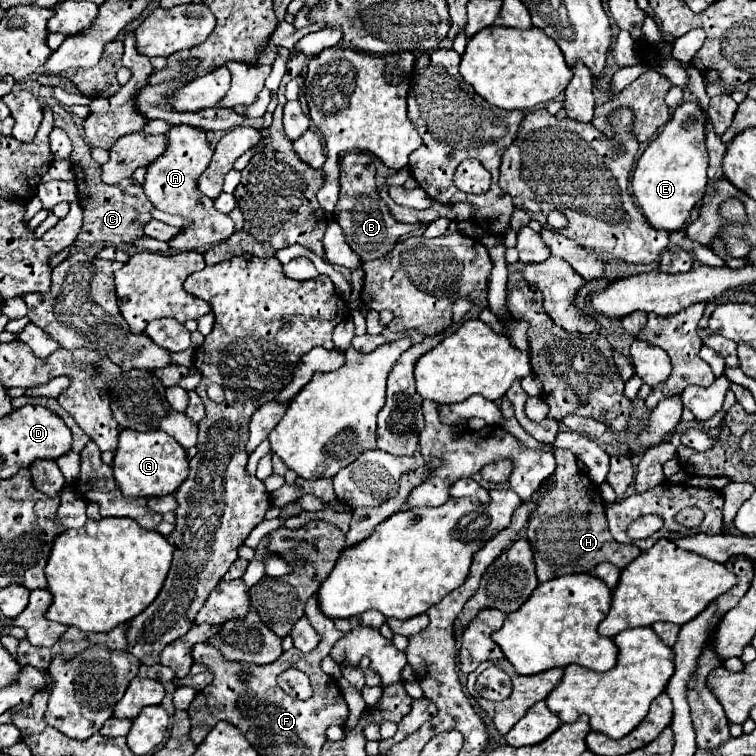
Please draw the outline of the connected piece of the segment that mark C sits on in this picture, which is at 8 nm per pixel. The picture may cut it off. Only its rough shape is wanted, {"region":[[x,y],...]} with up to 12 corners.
{"region":[[53,107],[73,145],[83,209],[77,239],[131,243],[153,205],[141,185],[101,181],[71,113]]}

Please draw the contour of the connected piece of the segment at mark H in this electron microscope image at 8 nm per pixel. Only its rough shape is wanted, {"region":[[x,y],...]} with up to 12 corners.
{"region":[[553,447],[553,481],[527,521],[539,581],[623,569],[599,487]]}

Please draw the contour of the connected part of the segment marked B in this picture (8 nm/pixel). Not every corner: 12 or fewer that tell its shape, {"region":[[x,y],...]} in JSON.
{"region":[[365,153],[341,159],[335,221],[363,261],[419,227],[393,219]]}

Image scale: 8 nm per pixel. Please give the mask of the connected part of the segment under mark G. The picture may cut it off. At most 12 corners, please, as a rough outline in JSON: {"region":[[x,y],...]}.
{"region":[[121,429],[113,475],[127,497],[175,493],[189,473],[167,433]]}

